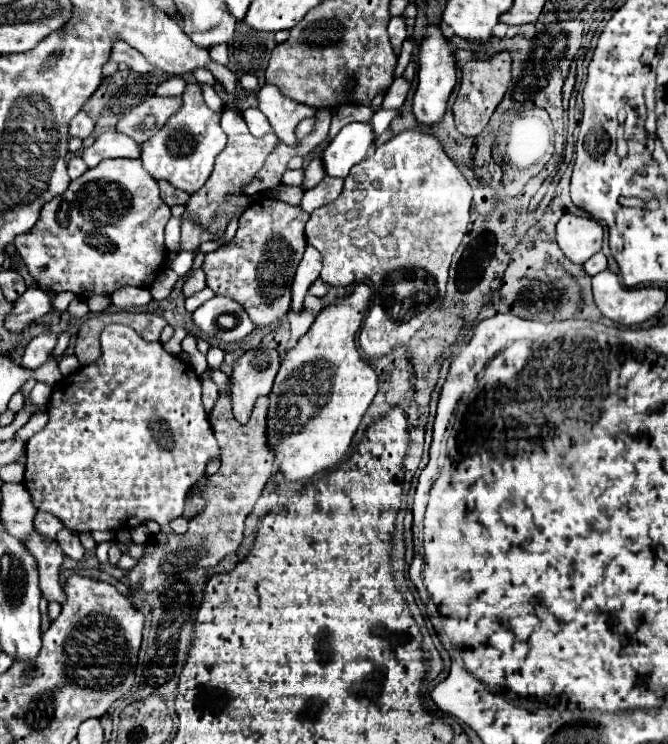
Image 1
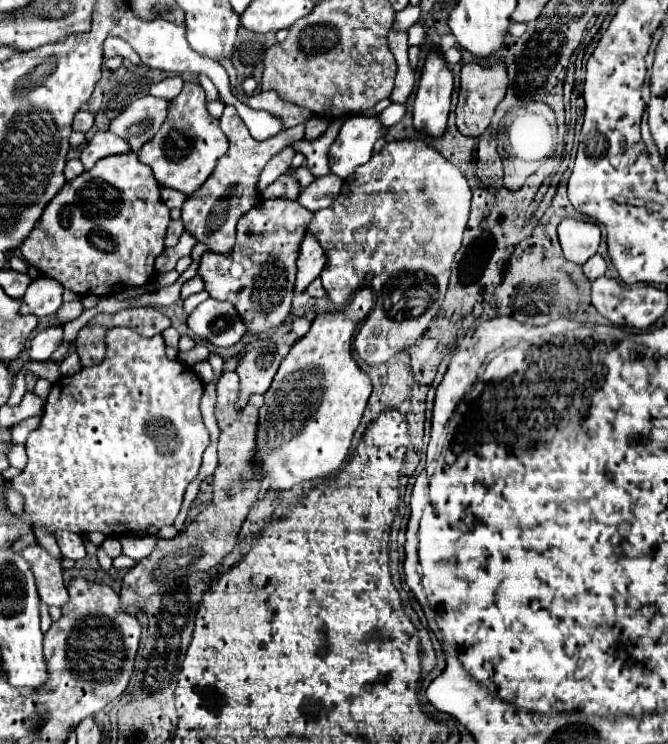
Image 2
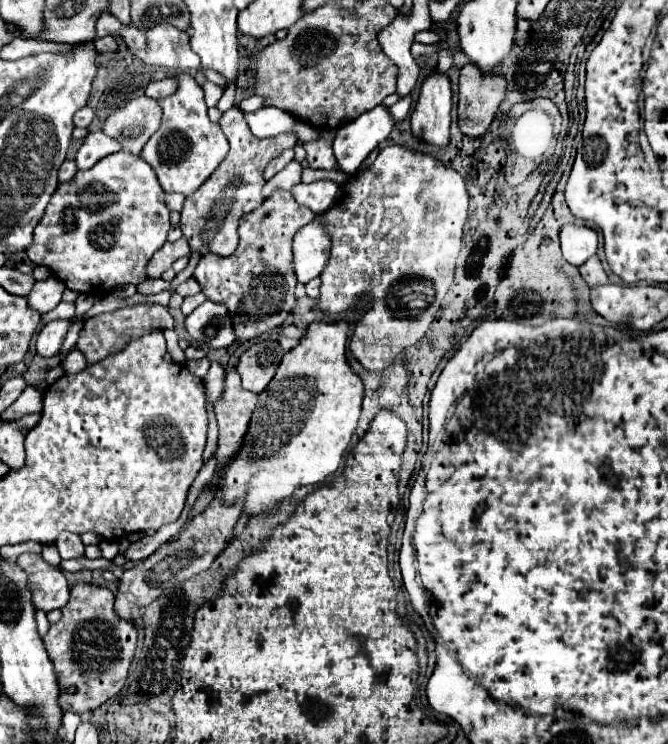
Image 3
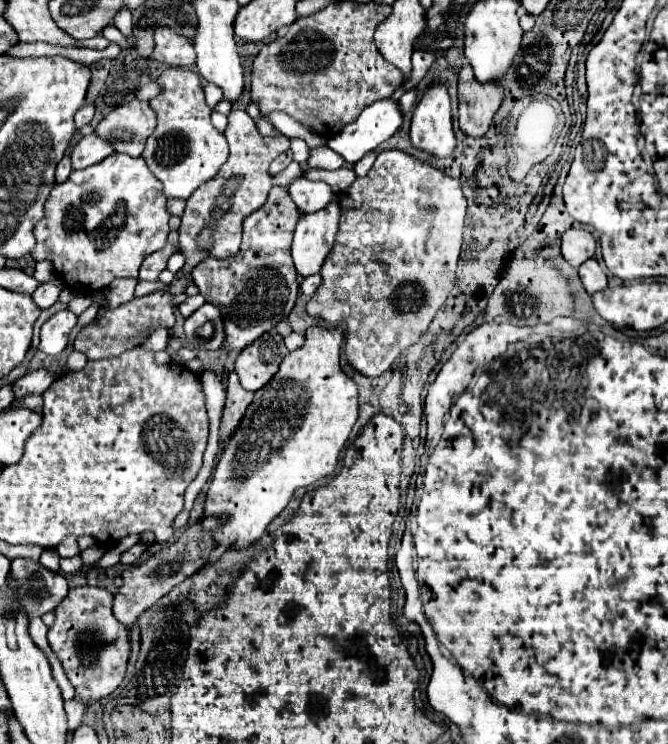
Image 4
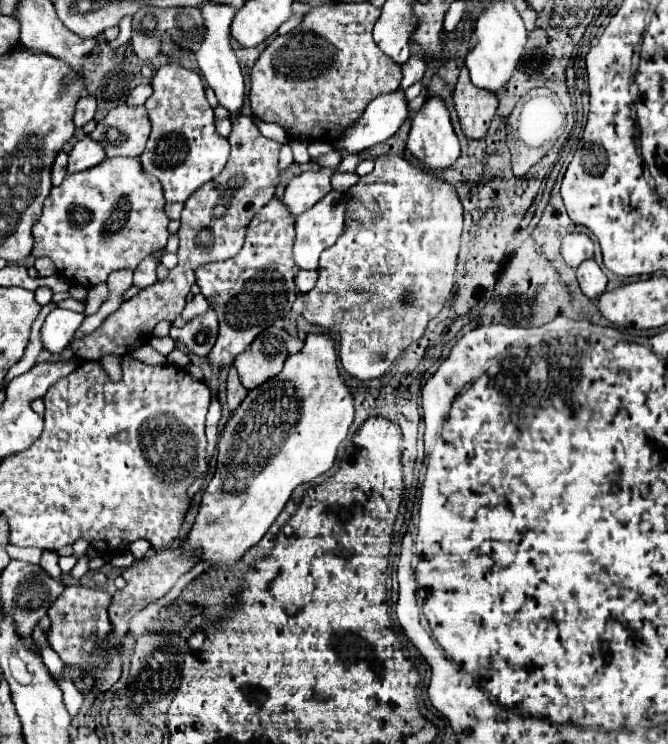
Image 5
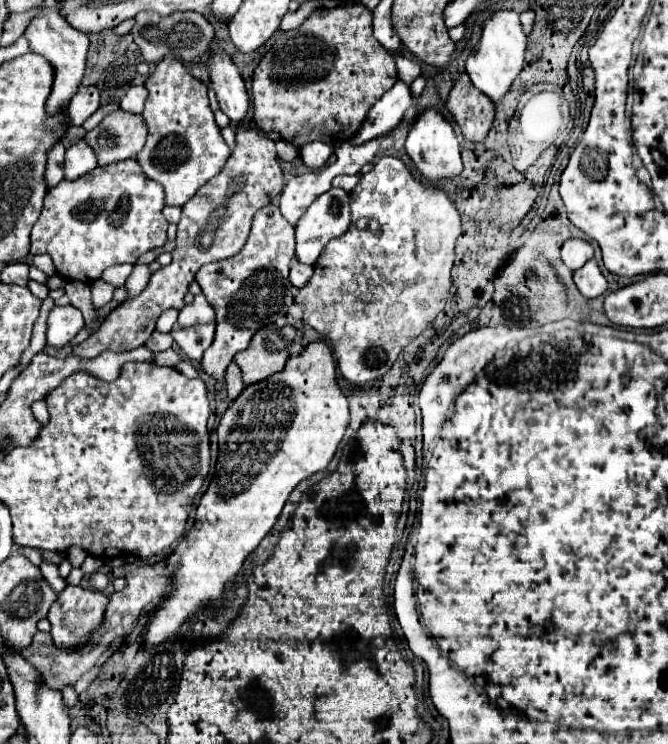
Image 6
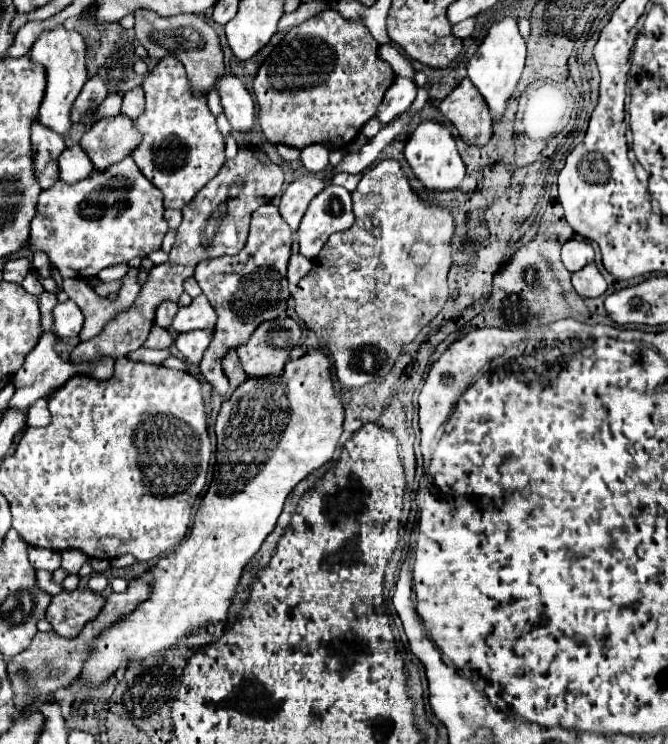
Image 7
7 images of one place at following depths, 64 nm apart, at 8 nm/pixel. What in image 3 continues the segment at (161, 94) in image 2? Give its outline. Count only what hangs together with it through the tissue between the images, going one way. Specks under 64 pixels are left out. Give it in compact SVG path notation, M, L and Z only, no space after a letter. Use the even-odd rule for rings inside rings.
M166 78L166 80L160 80L160 82L150 82L150 84L146 86L144 94L150 96L150 98L164 98L164 96L172 94L174 90L176 90L176 80Z

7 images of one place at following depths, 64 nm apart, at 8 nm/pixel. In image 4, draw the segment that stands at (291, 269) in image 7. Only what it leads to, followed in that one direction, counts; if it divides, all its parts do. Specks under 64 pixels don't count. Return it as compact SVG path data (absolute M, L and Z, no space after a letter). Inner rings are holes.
M312 274L312 276L304 276L302 278L302 282L300 282L300 292L304 294L304 296L312 296L314 294L314 290L318 288L318 284L320 284L320 274Z

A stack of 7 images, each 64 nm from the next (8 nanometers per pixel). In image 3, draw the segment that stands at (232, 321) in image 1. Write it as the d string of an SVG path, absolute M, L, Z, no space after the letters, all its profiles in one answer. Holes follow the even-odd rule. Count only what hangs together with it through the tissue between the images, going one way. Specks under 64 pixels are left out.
M206 300L190 316L186 316L186 330L190 342L204 350L226 348L234 342L232 320L226 314L228 310L216 302Z

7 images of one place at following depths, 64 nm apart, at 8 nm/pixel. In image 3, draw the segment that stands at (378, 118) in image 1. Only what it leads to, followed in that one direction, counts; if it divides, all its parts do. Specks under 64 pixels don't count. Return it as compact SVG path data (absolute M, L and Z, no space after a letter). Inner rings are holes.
M408 94L406 98L400 98L394 106L390 106L390 114L394 116L394 120L396 120L396 122L400 122L400 120L404 120L404 118L408 116L410 106L412 106L412 96Z

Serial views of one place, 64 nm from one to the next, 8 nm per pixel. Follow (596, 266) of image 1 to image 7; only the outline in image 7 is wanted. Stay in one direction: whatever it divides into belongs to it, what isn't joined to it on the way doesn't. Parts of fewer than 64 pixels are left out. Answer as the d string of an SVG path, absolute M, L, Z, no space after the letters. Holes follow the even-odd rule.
M588 264L582 270L574 272L572 284L582 298L596 298L606 292L606 280L600 274L600 270L596 268L596 264Z

